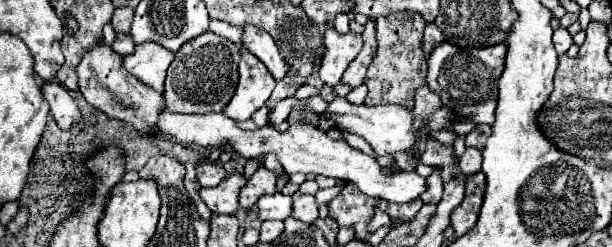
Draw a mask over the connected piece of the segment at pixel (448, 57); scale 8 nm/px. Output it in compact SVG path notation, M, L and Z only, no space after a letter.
M450 43L434 47L428 57L428 85L442 97L446 107L452 107L462 119L474 123L494 123L496 95L498 95L498 77L504 69L506 45L492 45L482 49L460 49Z

